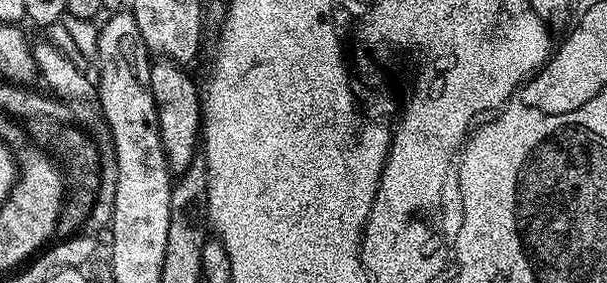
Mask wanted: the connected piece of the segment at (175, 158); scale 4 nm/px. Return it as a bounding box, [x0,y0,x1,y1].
[150,58,203,174]

